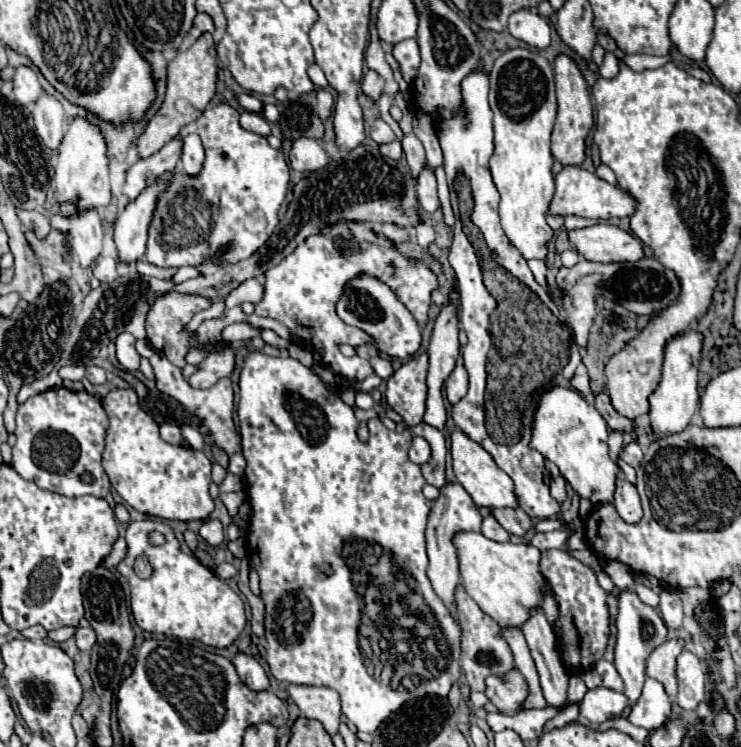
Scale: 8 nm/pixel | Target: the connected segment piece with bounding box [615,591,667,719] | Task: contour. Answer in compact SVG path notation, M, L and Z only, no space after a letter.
M621 591L619 595L619 615L617 615L617 643L615 643L615 667L621 673L623 681L625 681L625 697L629 699L629 705L623 709L621 717L627 719L629 717L629 709L633 709L633 705L637 703L637 697L641 697L641 689L643 683L647 679L645 673L645 661L649 657L649 653L661 645L667 639L667 627L663 623L663 619L659 617L659 613L645 605L637 593L629 593L629 591Z

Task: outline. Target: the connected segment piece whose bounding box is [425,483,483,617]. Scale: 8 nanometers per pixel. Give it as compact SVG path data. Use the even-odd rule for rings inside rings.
M447 483L439 497L435 499L435 505L429 513L429 523L427 523L427 531L425 531L425 539L427 539L427 555L429 555L429 569L427 569L427 577L435 589L435 593L439 595L439 599L447 605L447 609L451 611L451 615L455 617L455 589L461 583L459 577L459 563L457 563L457 551L451 543L451 537L457 531L479 531L481 529L481 513L479 509L473 505L473 499L469 497L469 493L459 485L459 483Z

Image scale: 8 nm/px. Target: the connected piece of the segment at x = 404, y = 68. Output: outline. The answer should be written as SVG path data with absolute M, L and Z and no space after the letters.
M405 39L401 43L397 43L393 47L393 57L399 61L401 65L401 75L407 83L413 81L413 77L417 77L417 65L421 61L419 53L417 53L417 41L415 39Z

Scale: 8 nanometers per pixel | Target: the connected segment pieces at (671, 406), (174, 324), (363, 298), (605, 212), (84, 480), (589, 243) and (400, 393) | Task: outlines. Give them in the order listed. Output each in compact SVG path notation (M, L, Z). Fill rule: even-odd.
M689 331L683 335L673 337L665 347L665 363L663 363L663 377L657 389L649 397L649 419L651 429L663 437L671 433L681 433L691 423L693 413L699 407L699 393L697 393L697 369L701 361L701 345L703 335L697 331Z
M175 291L161 295L161 297L153 303L153 307L151 307L149 315L147 315L147 337L149 337L149 343L153 345L153 349L155 349L157 353L165 355L173 365L183 367L183 365L185 365L185 355L187 355L187 351L189 351L189 347L187 347L187 345L189 345L189 337L191 337L191 333L185 333L185 331L183 331L183 325L185 325L197 311L207 309L209 305L211 305L211 301L205 299L205 297L195 297L195 295L187 297L187 295L181 295L181 293L175 293Z
M363 275L363 277L357 277L351 283L347 283L345 293L341 295L341 299L337 303L337 315L347 325L355 325L355 327L363 329L365 333L373 335L377 349L389 357L407 361L421 347L421 329L415 323L415 319L411 317L411 313L403 307L403 303L399 303L395 293L385 283L381 283L373 277Z
M563 167L563 171L555 177L555 195L549 203L551 215L579 215L579 217L591 217L591 219L623 219L633 215L635 201L623 191L617 189L601 179L597 179L593 173L581 169L581 167Z
M59 387L37 393L17 411L17 443L11 467L37 487L65 497L105 497L111 489L109 477L101 467L107 427L109 419L101 401L87 391Z
M601 223L585 229L569 231L569 243L587 261L639 261L643 257L641 241L617 225Z
M417 353L403 363L387 381L385 399L393 411L401 415L397 431L411 429L423 421L425 413L425 377L427 377L427 353Z

